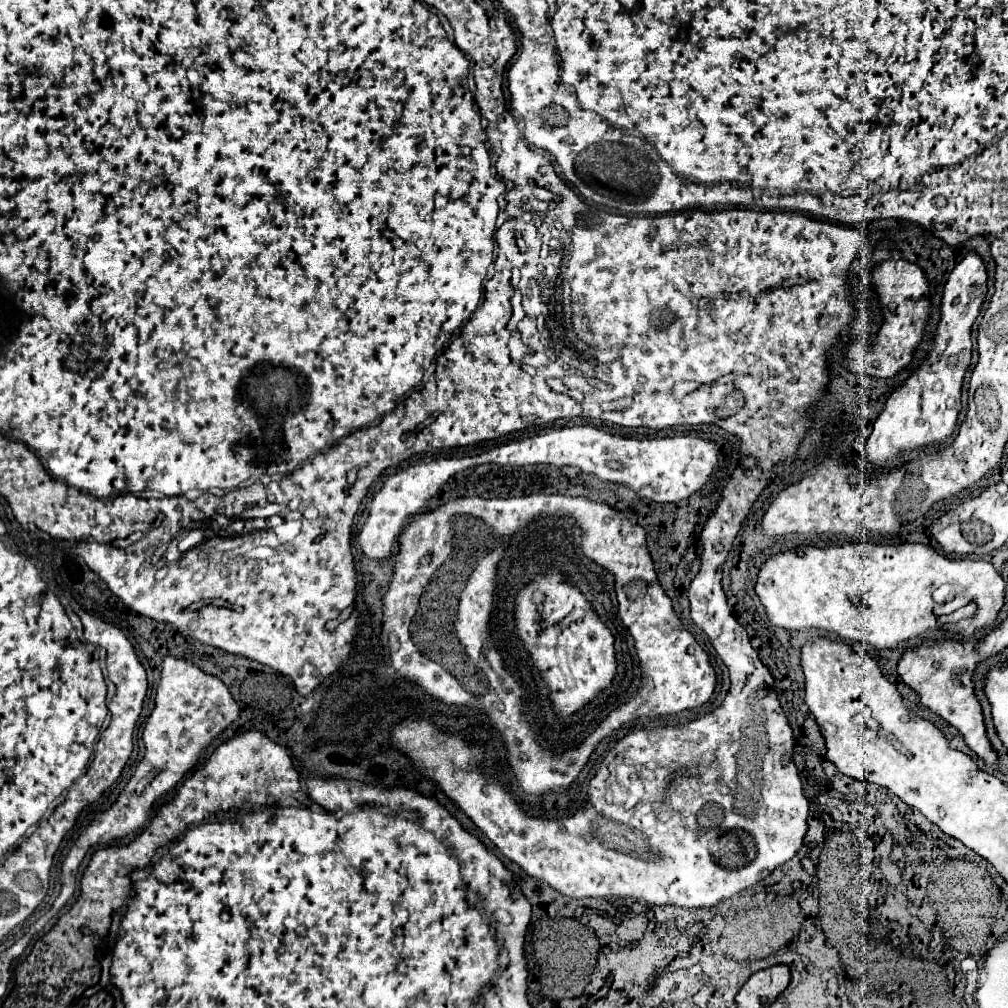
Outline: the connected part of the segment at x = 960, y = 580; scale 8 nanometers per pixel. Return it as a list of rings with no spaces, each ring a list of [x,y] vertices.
[[[855,542],[855,544],[843,544],[843,546],[827,546],[827,548],[815,548],[815,546],[803,546],[803,548],[795,548],[795,550],[785,550],[779,554],[771,554],[761,566],[759,566],[759,574],[757,574],[757,582],[755,582],[755,594],[759,596],[761,604],[765,606],[765,612],[769,616],[769,620],[785,630],[803,630],[807,626],[815,626],[815,628],[823,628],[829,632],[839,634],[843,640],[863,640],[869,642],[875,648],[895,648],[899,642],[909,640],[913,636],[921,636],[925,630],[933,630],[939,628],[935,624],[935,616],[937,610],[933,610],[933,590],[937,590],[941,584],[959,584],[961,590],[957,594],[957,598],[953,600],[953,606],[961,606],[961,602],[969,602],[969,598],[977,598],[977,602],[981,602],[981,618],[977,618],[977,622],[957,622],[957,624],[949,624],[943,626],[943,630],[951,630],[951,632],[961,632],[965,636],[971,636],[973,632],[991,626],[1003,606],[1003,590],[1005,590],[1005,582],[1003,578],[995,572],[995,568],[985,562],[985,560],[951,560],[945,558],[941,554],[937,554],[931,546],[925,544],[873,544],[873,542]]]

